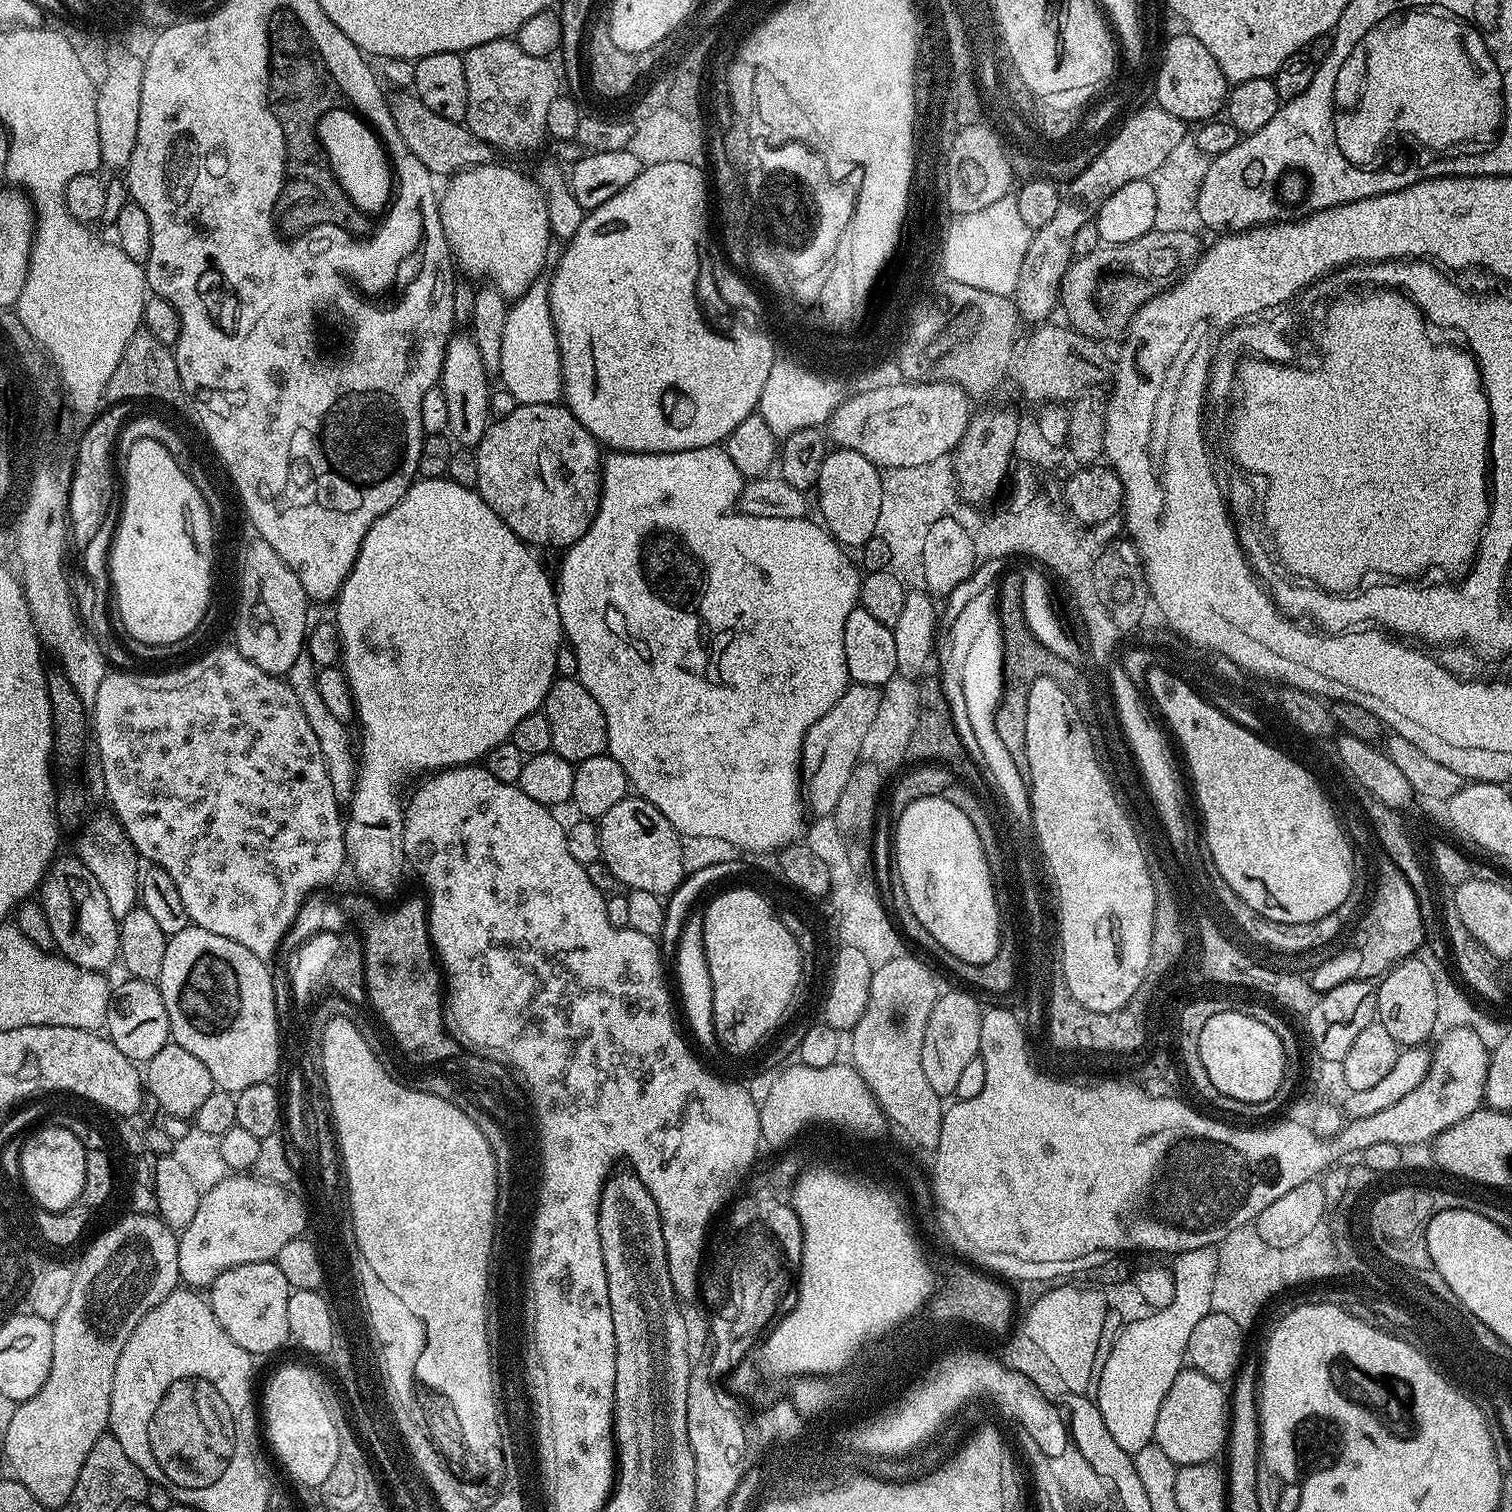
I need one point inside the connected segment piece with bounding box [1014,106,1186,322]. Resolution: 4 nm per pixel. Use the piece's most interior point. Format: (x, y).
(1136, 150)

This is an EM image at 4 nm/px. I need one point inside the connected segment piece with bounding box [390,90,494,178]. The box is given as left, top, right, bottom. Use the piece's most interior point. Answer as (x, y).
(445, 146)

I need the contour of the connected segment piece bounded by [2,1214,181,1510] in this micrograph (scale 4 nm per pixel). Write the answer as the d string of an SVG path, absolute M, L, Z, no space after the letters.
M127 1215L122 1217L117 1224L110 1225L100 1237L96 1236L83 1249L85 1251L84 1257L81 1258L80 1265L75 1265L72 1274L70 1298L66 1298L66 1306L62 1306L62 1314L58 1314L56 1319L52 1321L54 1358L50 1362L50 1374L46 1378L46 1386L42 1386L42 1390L38 1390L38 1394L34 1394L34 1398L17 1403L17 1410L14 1411L14 1418L11 1419L10 1426L7 1426L2 1432L4 1456L8 1459L9 1466L12 1467L11 1475L24 1484L26 1490L30 1490L30 1494L34 1494L34 1498L38 1498L38 1502L42 1502L45 1510L59 1510L66 1502L66 1498L70 1498L70 1494L74 1490L74 1482L78 1482L82 1462L86 1462L86 1454L90 1454L90 1446L94 1446L94 1442L98 1442L98 1438L105 1435L108 1428L108 1415L110 1414L110 1390L114 1386L114 1370L118 1366L118 1354L122 1354L122 1346L126 1346L126 1342L130 1338L130 1334L134 1334L138 1322L142 1322L142 1318L146 1318L146 1314L150 1310L154 1310L154 1306L158 1306L158 1302L162 1302L162 1298L175 1292L181 1283L180 1271L178 1270L177 1233L169 1228L159 1215Z

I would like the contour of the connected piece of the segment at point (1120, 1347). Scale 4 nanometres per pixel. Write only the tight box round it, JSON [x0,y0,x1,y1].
[1094,1294,1204,1454]

